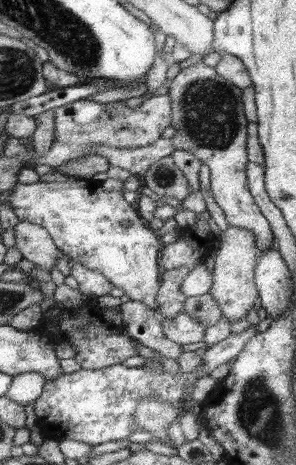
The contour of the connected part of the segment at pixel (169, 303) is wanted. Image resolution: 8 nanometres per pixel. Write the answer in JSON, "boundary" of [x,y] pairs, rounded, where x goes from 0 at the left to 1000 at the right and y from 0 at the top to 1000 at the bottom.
{"boundary":[[[608,574],[601,578],[554,578],[544,589],[544,619],[534,632],[534,671],[554,684],[584,684],[622,669],[628,632],[615,626],[615,611],[639,594],[642,578]]]}

